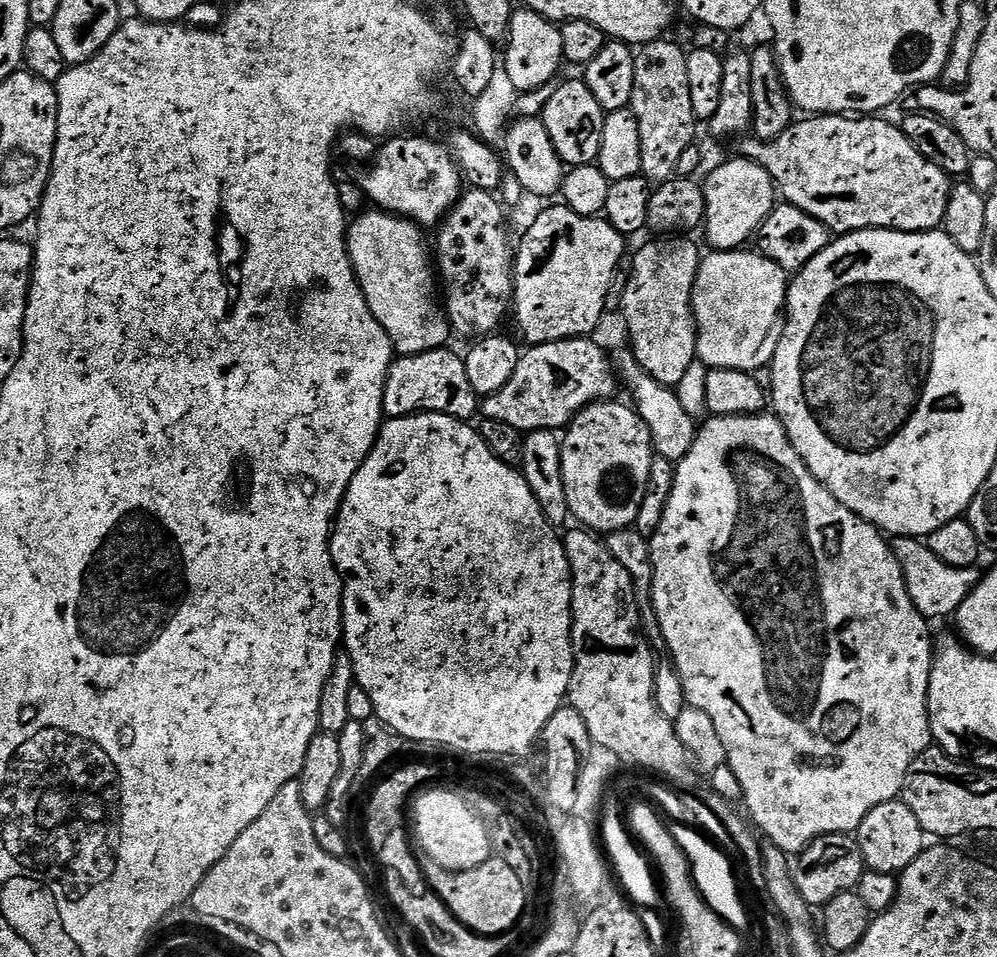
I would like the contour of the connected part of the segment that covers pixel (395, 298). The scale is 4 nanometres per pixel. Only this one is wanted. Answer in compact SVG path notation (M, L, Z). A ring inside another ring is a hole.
M371 210L364 212L348 226L348 257L352 260L352 269L362 294L370 306L370 314L378 318L385 336L399 355L413 356L426 350L438 350L449 343L450 325L438 295L438 272L433 257L424 249L424 236L420 225L412 220L390 212Z

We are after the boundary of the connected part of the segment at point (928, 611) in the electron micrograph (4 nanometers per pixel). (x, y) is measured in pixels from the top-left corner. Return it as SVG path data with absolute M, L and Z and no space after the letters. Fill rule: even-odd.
M897 536L891 541L891 546L892 553L902 566L910 598L929 622L940 620L943 616L955 617L958 606L962 606L970 590L980 581L981 573L975 567L955 568L942 562L942 558L938 558L938 554L934 554L934 550L930 550L923 539Z

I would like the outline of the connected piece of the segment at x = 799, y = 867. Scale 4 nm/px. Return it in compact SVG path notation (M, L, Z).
M839 832L820 836L805 846L795 857L790 874L794 878L794 886L798 886L798 892L802 894L808 907L820 910L831 900L838 898L838 894L853 891L865 870L860 841L855 835Z

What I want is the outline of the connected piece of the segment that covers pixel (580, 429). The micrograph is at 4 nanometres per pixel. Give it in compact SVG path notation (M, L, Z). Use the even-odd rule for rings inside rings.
M597 402L575 416L562 436L562 478L568 511L583 527L607 534L633 527L642 506L654 449L652 435L627 403Z

